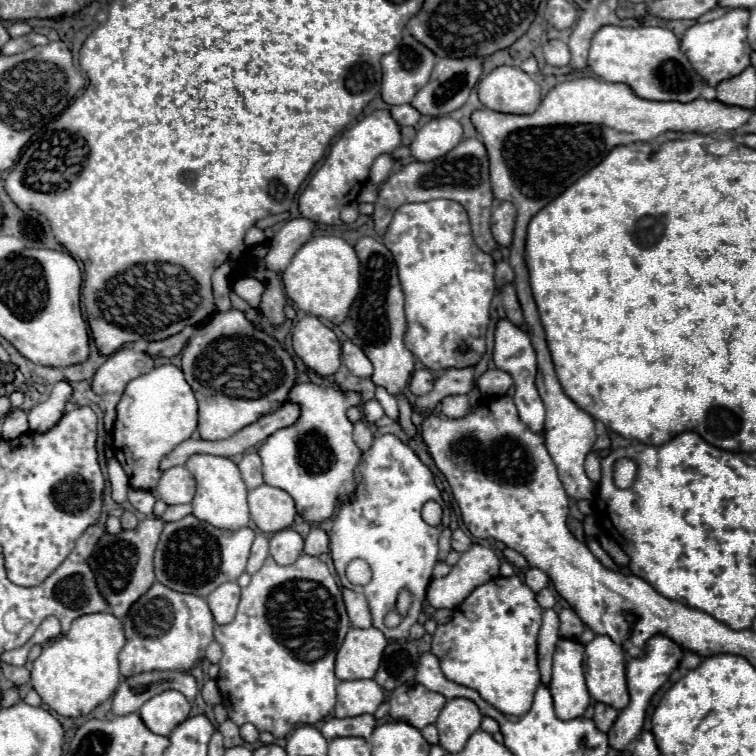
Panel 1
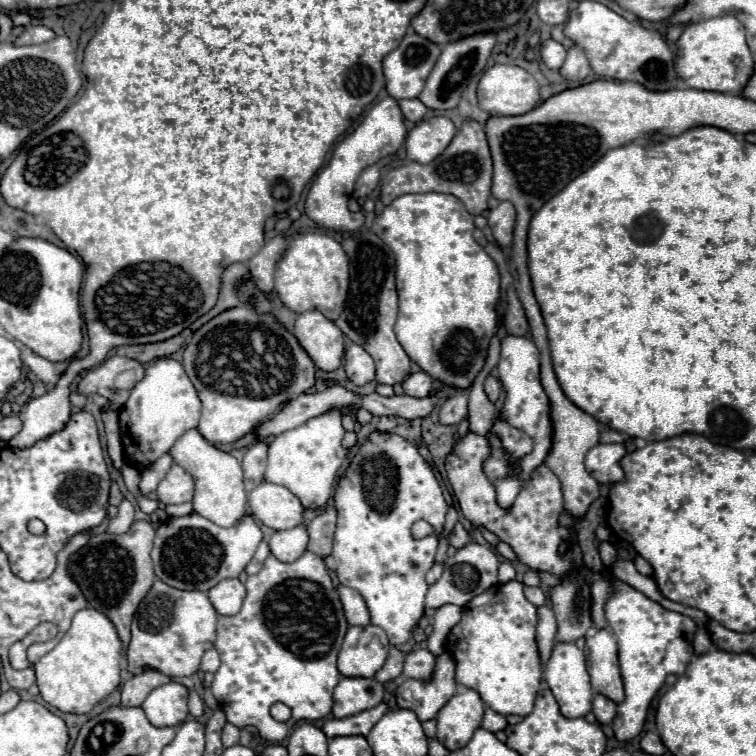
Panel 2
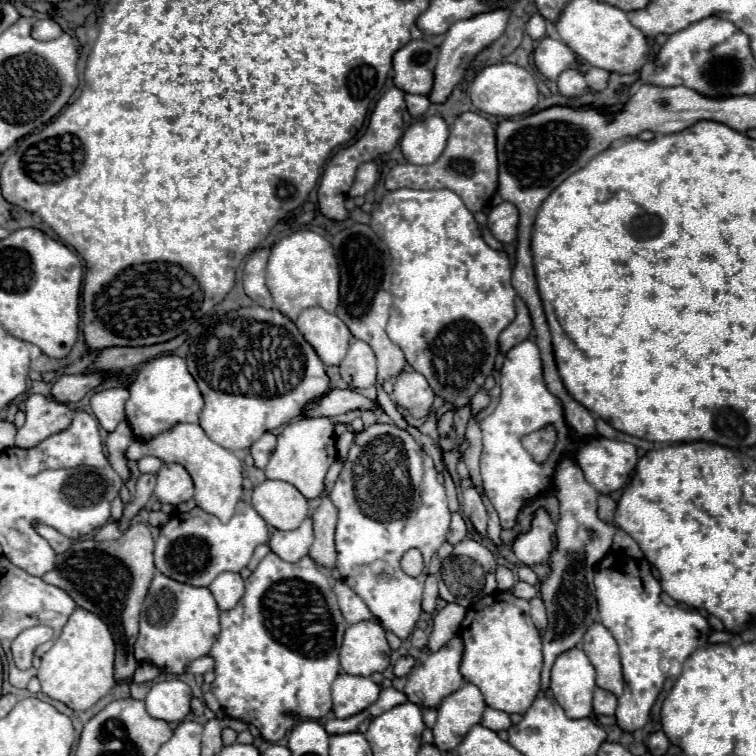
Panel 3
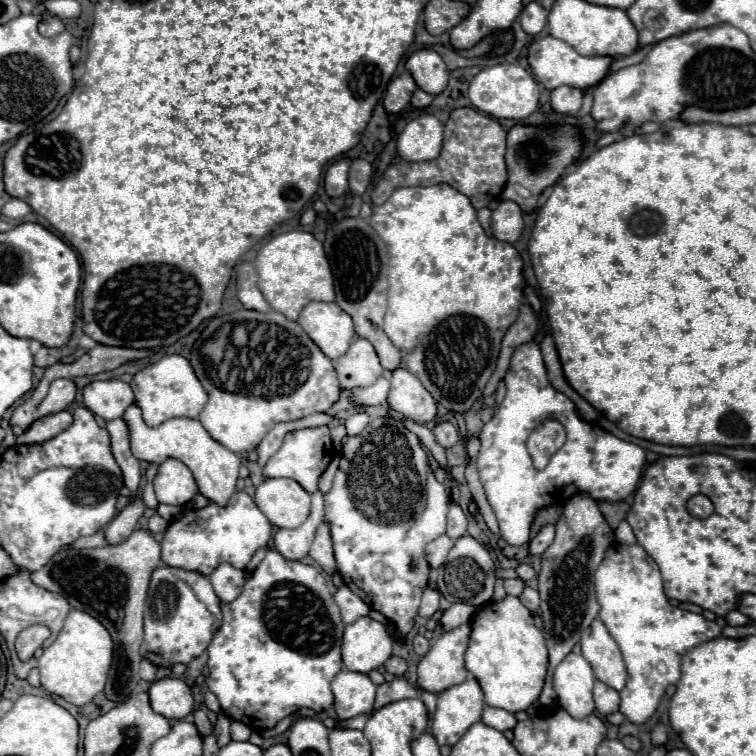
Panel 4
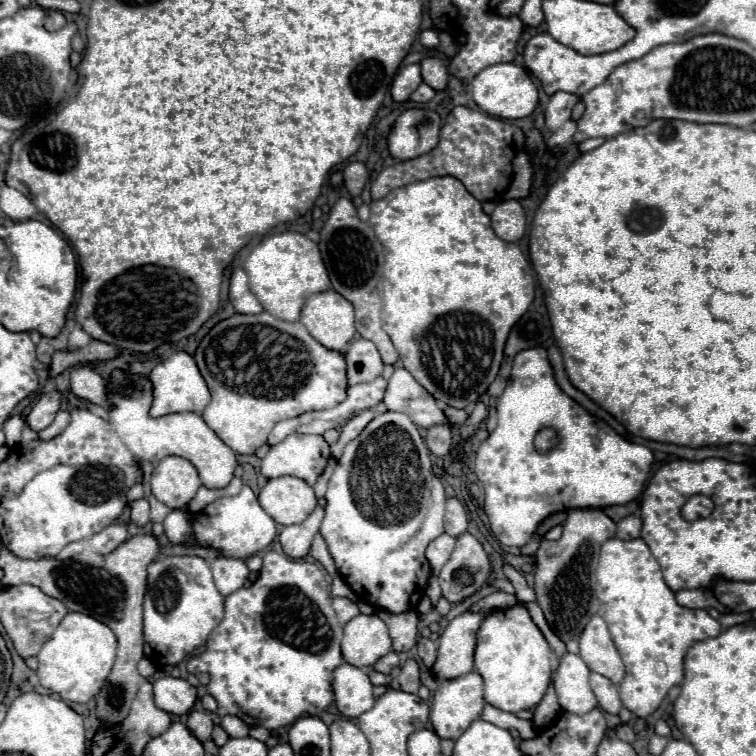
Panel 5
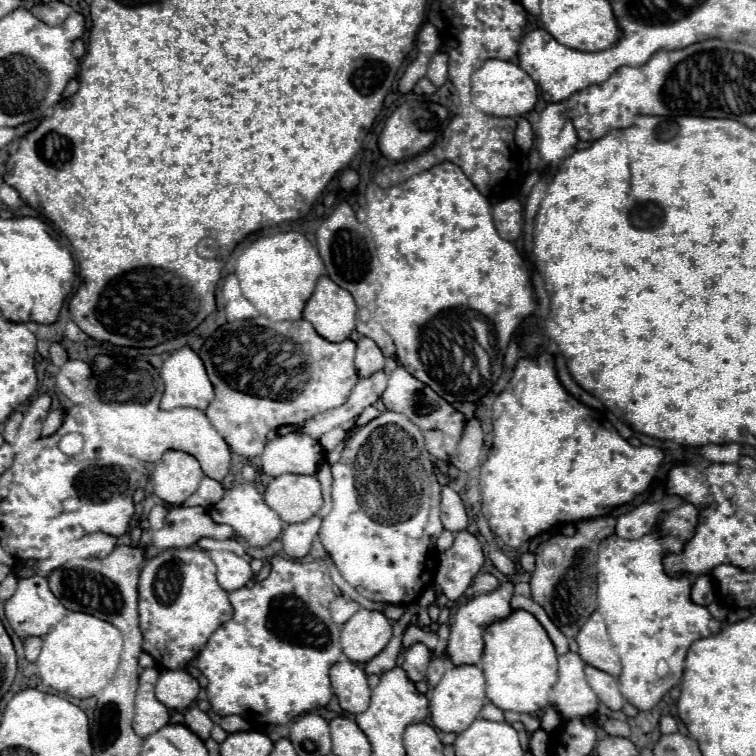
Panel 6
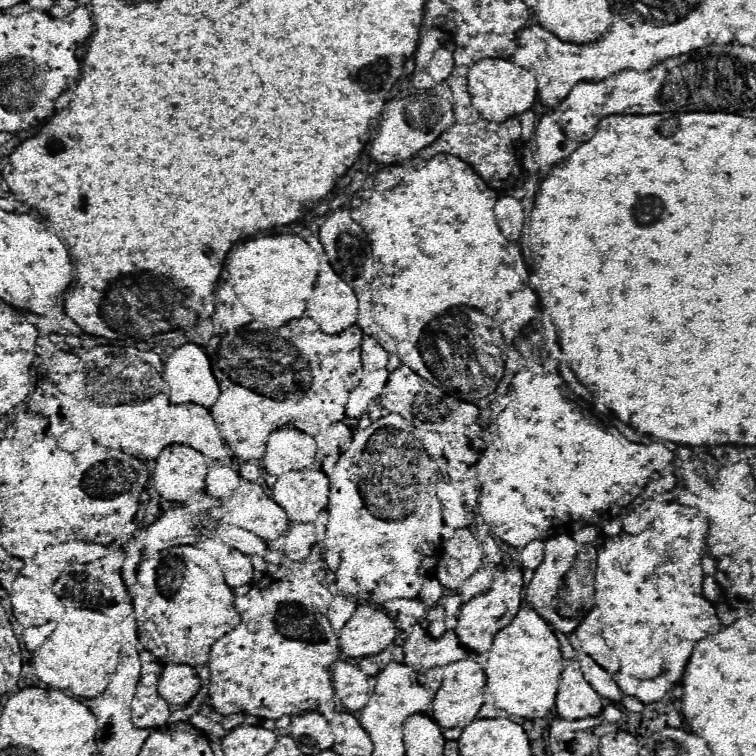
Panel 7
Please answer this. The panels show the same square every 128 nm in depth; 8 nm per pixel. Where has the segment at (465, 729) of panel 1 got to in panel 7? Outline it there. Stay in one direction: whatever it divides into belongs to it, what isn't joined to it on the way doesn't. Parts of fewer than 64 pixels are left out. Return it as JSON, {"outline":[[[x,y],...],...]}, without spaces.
{"outline":[[[464,658],[450,666],[444,666],[442,678],[444,678],[442,686],[434,694],[432,716],[440,724],[440,728],[464,728],[480,712],[484,704],[484,698],[482,698],[482,692],[486,686],[484,670],[472,658]]]}

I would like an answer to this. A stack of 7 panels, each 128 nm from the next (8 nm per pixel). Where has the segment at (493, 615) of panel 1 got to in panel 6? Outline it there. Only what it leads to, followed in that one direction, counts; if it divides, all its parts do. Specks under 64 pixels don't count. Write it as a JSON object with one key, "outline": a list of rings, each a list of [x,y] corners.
{"outline":[[[516,610],[508,618],[496,620],[484,630],[482,668],[488,700],[494,706],[512,712],[534,714],[546,708],[550,702],[550,690],[558,680],[554,646],[540,622],[526,610]]]}

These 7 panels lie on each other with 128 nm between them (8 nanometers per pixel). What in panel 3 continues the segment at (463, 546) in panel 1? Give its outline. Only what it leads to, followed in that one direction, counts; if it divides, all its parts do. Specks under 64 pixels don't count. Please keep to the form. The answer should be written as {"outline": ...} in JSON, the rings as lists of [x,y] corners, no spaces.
{"outline":[[[458,512],[452,514],[452,524],[450,524],[450,532],[448,532],[448,542],[450,544],[458,544],[460,540],[466,538],[466,524],[462,520],[462,516]]]}

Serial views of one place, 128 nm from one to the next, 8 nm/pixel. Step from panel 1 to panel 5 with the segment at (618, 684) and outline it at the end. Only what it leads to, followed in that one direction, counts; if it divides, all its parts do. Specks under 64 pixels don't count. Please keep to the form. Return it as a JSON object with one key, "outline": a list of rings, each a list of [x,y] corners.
{"outline":[[[592,616],[592,620],[586,624],[580,636],[580,656],[592,672],[606,676],[614,684],[624,680],[624,662],[620,660],[606,622],[600,616]]]}

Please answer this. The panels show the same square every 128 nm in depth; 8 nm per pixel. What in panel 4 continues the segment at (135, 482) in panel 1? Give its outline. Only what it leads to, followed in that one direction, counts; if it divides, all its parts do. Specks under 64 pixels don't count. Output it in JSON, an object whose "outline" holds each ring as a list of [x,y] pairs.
{"outline":[[[178,354],[164,356],[162,360],[142,368],[140,372],[134,374],[130,386],[134,390],[134,404],[142,410],[142,420],[152,428],[160,426],[164,420],[170,418],[180,418],[180,416],[198,418],[204,404],[208,402],[208,396],[202,384],[198,382],[190,362]]]}

